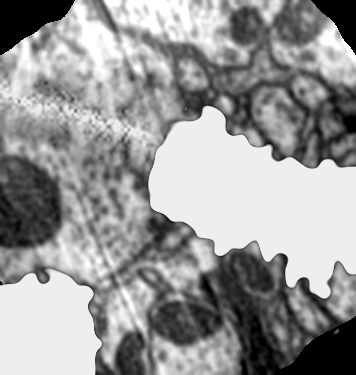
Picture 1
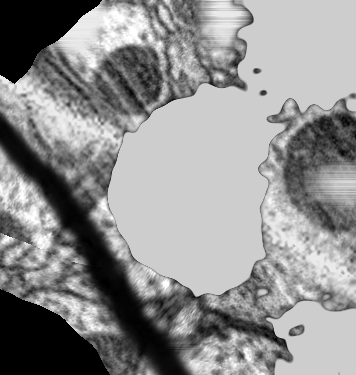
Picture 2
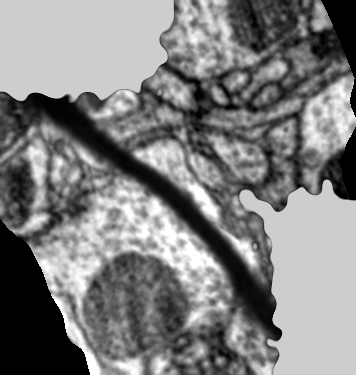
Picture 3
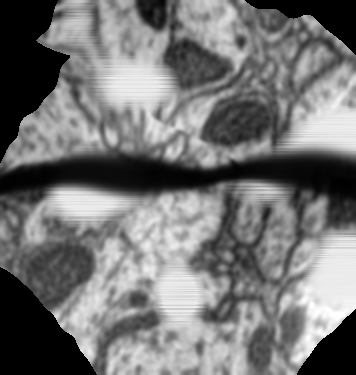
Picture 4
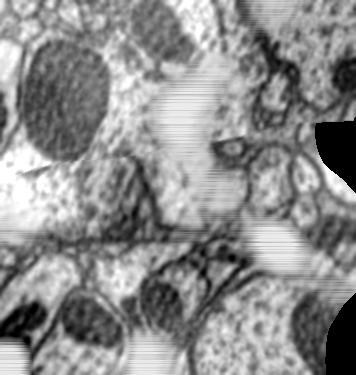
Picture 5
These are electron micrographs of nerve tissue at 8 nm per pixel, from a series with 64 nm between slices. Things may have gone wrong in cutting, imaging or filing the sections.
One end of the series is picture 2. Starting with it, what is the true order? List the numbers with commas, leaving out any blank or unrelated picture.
2, 3, 1, 5, 4

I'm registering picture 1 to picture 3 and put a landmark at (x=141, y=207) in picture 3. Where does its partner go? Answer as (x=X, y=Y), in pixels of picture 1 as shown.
(x=97, y=241)

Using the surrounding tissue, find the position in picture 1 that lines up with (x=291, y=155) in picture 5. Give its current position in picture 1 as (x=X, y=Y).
(x=281, y=81)

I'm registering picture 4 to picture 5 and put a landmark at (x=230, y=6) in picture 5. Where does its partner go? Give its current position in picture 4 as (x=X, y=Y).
(x=99, y=325)

